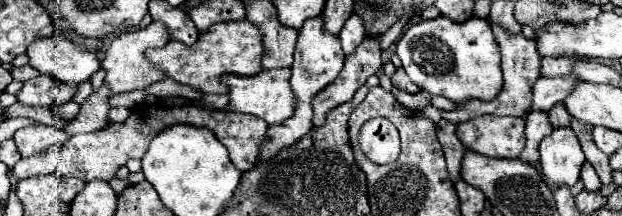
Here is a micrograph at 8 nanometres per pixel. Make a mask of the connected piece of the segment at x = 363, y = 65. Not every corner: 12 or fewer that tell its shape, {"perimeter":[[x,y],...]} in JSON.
{"perimeter":[[379,37],[345,57],[327,89],[313,95],[313,127],[351,101],[383,63]]}

